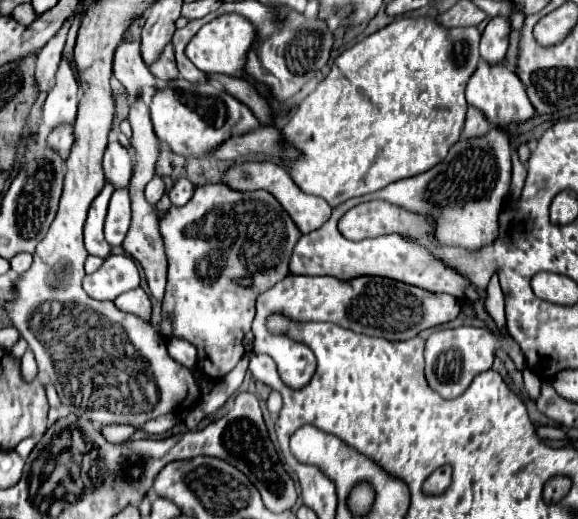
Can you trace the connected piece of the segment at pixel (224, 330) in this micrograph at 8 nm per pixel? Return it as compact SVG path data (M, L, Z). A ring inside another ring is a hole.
M224 183L198 187L184 207L172 205L160 217L160 233L168 255L168 283L162 301L162 319L168 319L172 325L170 337L190 341L198 349L198 369L212 379L222 379L244 357L242 341L250 331L256 313L256 297L288 275L290 255L302 233L272 193L234 191ZM238 275L246 275L252 285L240 285Z

